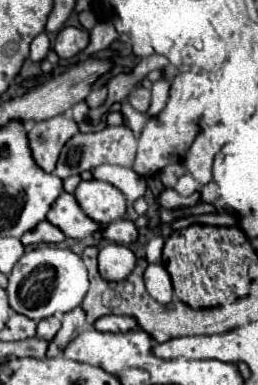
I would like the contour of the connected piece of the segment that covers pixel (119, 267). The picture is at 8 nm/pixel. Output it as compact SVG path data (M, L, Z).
M109 243L99 251L99 273L107 281L125 281L135 269L137 257L127 245Z

